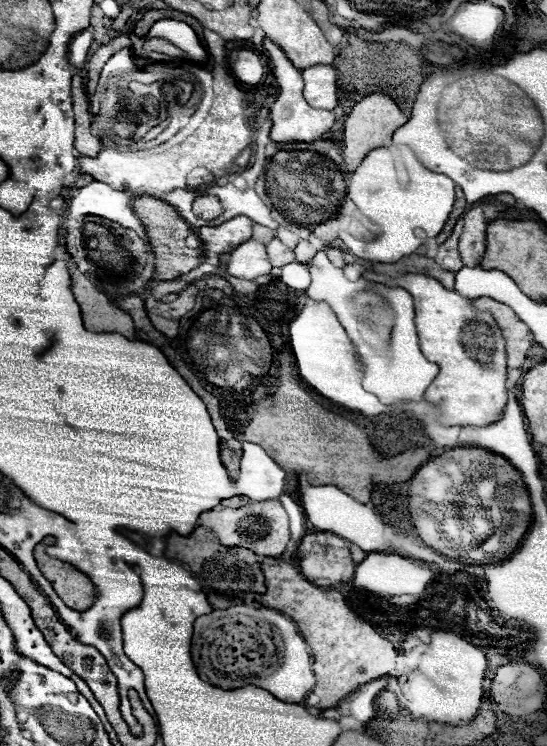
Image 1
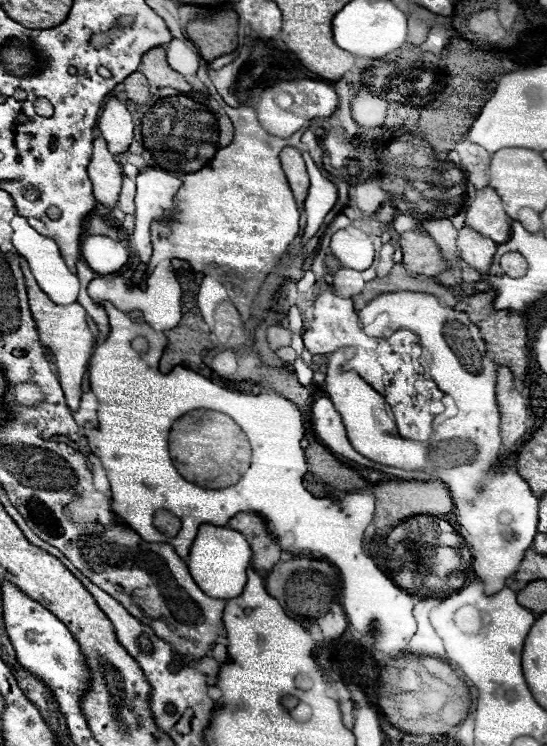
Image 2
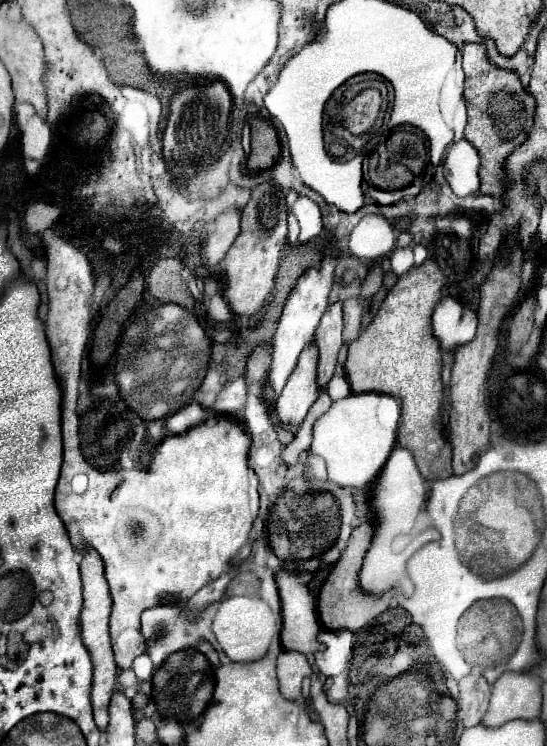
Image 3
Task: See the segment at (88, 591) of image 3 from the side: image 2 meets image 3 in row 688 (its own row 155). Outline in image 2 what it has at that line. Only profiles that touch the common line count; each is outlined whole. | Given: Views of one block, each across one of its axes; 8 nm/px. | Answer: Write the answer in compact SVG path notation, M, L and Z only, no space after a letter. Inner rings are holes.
M104 138L94 140L94 152L88 166L88 176L94 184L94 198L106 206L114 208L120 196L122 186L122 166L116 162L116 156L108 152Z

